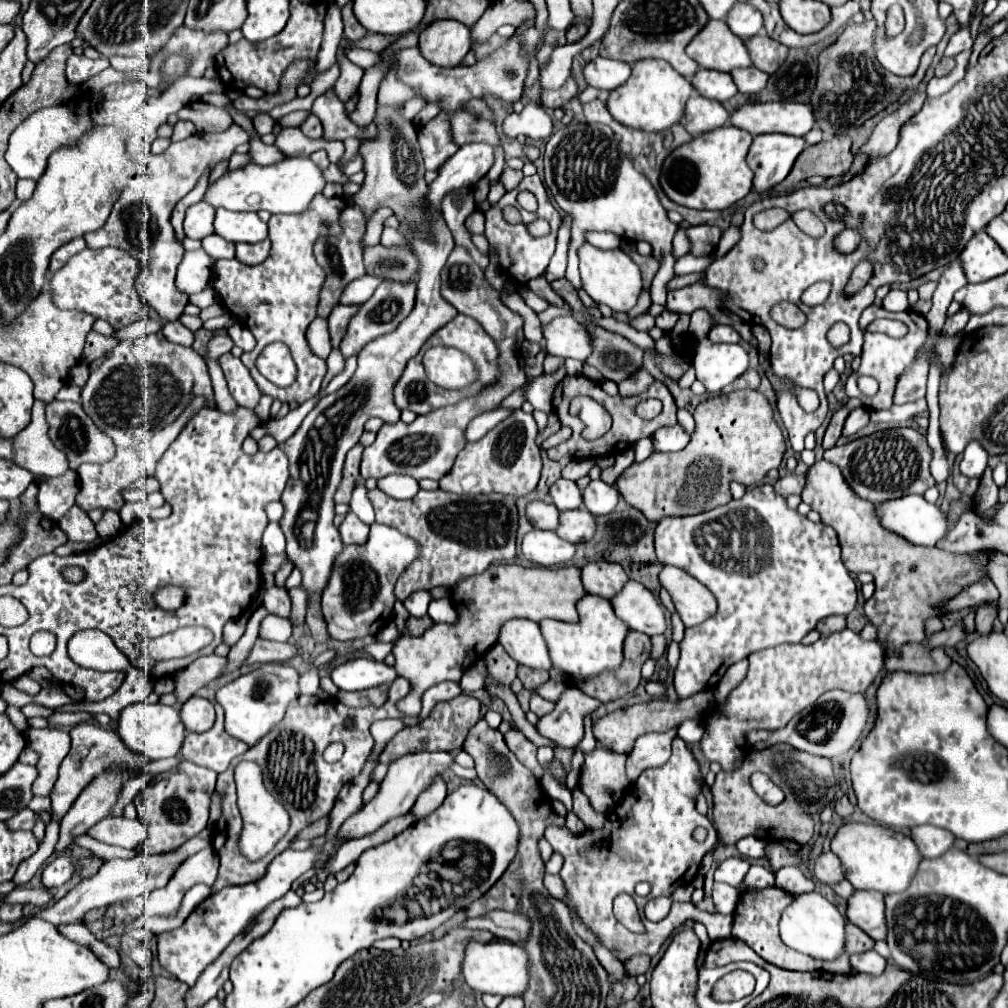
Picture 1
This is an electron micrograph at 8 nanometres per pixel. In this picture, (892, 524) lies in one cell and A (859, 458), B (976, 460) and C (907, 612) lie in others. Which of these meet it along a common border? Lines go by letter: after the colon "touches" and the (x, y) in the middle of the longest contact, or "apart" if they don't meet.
A: touches (898, 497)
B: apart
C: touches (896, 533)

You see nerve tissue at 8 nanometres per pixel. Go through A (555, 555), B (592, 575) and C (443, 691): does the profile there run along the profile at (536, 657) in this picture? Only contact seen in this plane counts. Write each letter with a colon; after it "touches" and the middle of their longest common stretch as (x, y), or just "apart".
A: apart
B: apart
C: apart

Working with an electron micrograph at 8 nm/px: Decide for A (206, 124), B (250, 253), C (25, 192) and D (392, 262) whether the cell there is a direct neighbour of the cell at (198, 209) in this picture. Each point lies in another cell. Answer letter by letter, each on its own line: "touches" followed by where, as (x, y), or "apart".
A: apart
B: apart
C: apart
D: apart

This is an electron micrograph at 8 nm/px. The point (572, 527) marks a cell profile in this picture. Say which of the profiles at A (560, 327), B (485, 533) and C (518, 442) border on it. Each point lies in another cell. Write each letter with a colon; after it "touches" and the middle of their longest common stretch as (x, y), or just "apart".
A: apart
B: apart
C: apart

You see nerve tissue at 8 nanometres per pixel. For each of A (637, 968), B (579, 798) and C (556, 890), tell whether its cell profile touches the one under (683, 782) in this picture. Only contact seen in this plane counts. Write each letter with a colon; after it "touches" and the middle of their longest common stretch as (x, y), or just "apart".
A: touches (638, 956)
B: touches (600, 827)
C: touches (563, 885)

